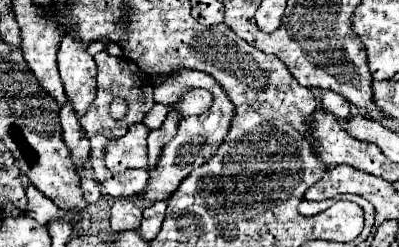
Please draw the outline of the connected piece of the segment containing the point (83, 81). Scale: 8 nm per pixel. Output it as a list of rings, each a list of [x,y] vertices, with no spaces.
[[[68,32],[60,44],[58,52],[58,70],[78,116],[88,110],[96,96],[96,62],[86,52],[88,42],[76,40],[74,32]]]

